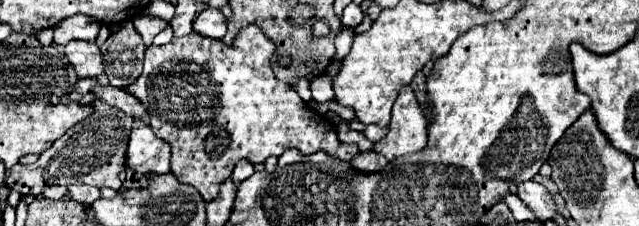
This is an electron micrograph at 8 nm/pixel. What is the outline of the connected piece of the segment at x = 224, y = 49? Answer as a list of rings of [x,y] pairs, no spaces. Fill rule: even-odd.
[[[256,25],[244,27],[238,33],[234,45],[224,45],[222,41],[190,33],[186,37],[174,37],[162,47],[150,45],[146,49],[142,75],[126,87],[126,91],[146,107],[152,131],[170,143],[172,175],[176,175],[180,183],[196,187],[206,203],[218,197],[220,183],[232,175],[234,165],[240,159],[258,165],[264,163],[270,155],[280,157],[286,149],[298,149],[302,155],[324,151],[340,161],[350,161],[358,153],[356,145],[338,141],[336,127],[326,115],[310,109],[290,85],[274,77],[270,67],[272,55],[274,43],[264,33],[260,33]]]

